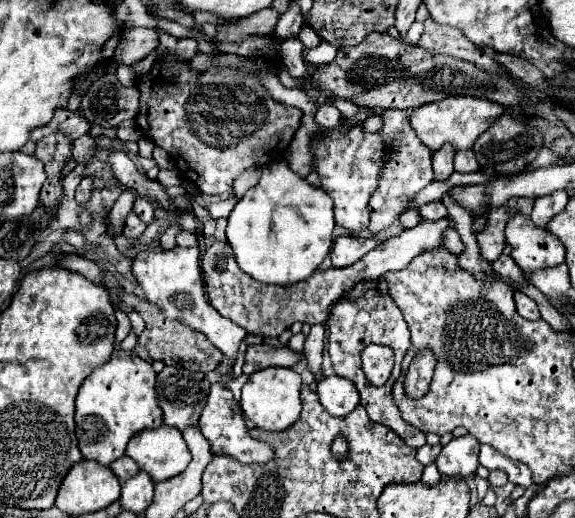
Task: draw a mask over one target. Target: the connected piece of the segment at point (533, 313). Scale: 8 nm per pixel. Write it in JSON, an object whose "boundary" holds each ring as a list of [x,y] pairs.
{"boundary":[[[515,292],[515,304],[517,304],[517,312],[519,312],[525,320],[537,320],[537,318],[539,318],[537,302],[531,300],[529,296],[525,296],[523,292]]]}

